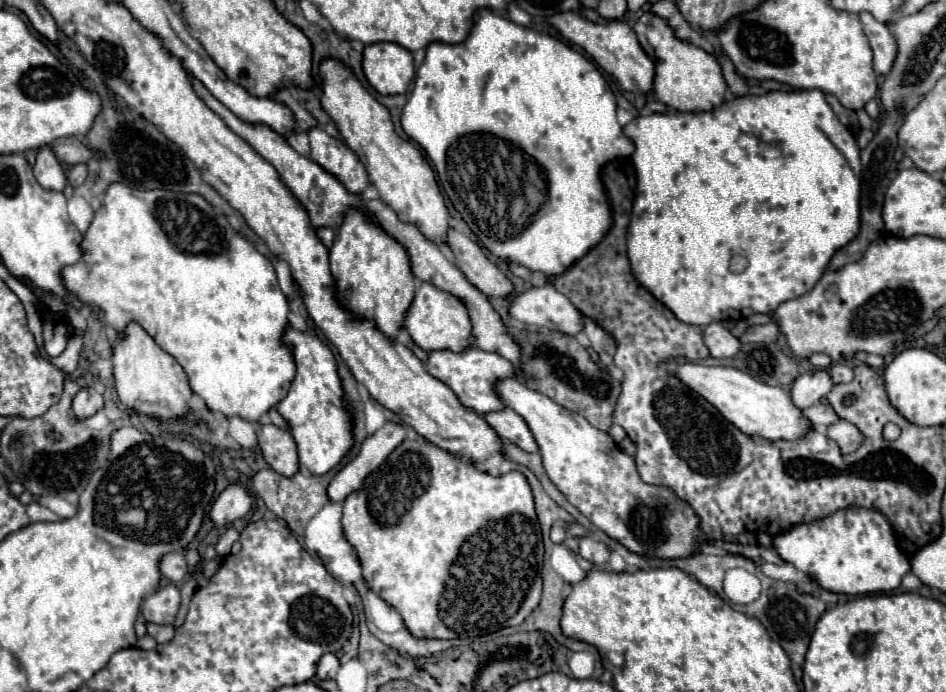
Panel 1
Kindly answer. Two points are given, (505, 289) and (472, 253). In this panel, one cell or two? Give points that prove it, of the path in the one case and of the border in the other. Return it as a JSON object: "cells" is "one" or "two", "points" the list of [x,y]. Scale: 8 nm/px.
{"cells":"one","points":[[486,275]]}

